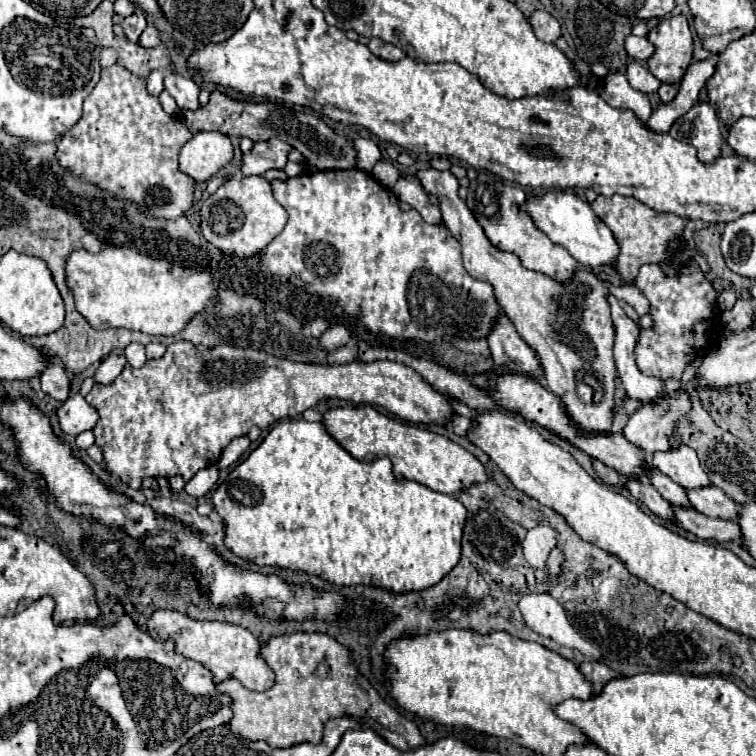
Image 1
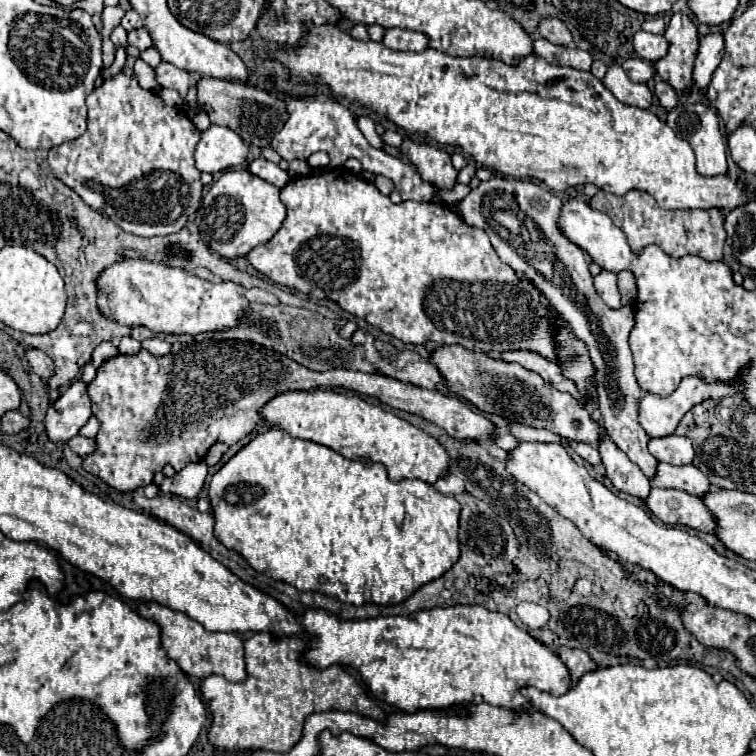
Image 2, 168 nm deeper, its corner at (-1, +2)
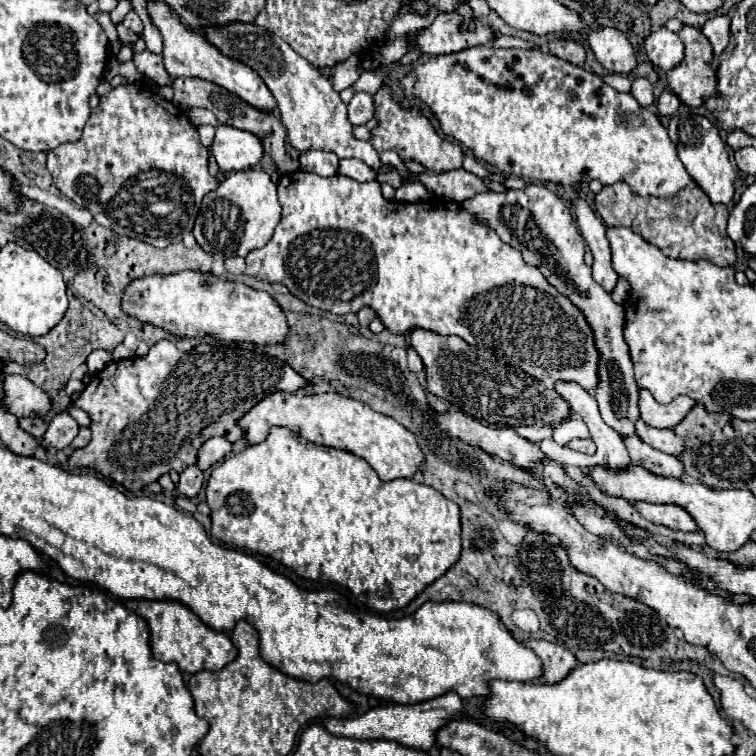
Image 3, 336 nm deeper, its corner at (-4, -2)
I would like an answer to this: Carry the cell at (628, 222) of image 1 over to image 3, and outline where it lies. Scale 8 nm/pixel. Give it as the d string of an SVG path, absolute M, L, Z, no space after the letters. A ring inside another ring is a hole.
M612 184L604 186L596 198L596 212L604 220L608 228L626 226L632 232L640 234L650 244L658 246L670 258L682 260L710 260L716 266L734 266L736 250L734 242L726 234L728 222L728 206L712 204L708 196L694 184L692 188L682 188L672 198L658 196L636 196L628 184Z

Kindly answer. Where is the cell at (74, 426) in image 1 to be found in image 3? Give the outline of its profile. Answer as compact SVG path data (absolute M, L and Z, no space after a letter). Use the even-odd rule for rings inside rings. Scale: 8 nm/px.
M62 412L62 414L54 416L54 420L50 422L50 426L42 438L42 448L64 450L66 446L70 446L70 442L76 438L76 434L78 434L78 422L68 412Z

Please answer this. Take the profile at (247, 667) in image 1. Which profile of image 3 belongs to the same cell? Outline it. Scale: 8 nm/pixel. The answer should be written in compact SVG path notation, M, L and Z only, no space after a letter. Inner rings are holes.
M124 600L138 616L142 616L150 630L150 648L156 660L176 662L182 672L196 674L200 670L222 670L236 658L236 648L224 632L208 628L188 606L176 600Z

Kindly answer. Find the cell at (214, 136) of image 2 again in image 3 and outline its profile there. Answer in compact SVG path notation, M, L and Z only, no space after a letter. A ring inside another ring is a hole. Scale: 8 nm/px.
M218 126L212 144L212 154L220 170L232 172L232 170L248 170L260 164L264 150L260 138L252 136L252 132L244 132L232 126Z

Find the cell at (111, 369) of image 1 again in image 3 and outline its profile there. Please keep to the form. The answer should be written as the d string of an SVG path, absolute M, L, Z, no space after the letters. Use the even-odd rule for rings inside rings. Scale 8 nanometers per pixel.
M94 350L88 358L86 358L86 366L88 366L88 370L92 372L92 374L96 374L96 372L100 372L106 364L110 364L112 362L112 354L108 352L108 350Z

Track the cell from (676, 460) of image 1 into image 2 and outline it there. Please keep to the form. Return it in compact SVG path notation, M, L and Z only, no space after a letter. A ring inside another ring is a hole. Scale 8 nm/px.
M665 436L665 438L651 438L649 440L649 452L665 464L677 464L677 466L685 466L685 464L693 464L693 444L689 438L685 436Z

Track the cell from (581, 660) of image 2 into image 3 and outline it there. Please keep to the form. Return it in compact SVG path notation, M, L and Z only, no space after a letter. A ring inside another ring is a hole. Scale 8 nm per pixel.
M528 638L522 642L526 648L534 650L534 654L542 660L542 676L538 682L542 684L556 684L560 682L574 666L578 666L574 654L566 650L564 646L546 642L546 640L534 640Z

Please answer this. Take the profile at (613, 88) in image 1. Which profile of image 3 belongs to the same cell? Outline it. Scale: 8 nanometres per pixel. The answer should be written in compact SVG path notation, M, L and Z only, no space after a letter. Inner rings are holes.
M636 78L632 84L630 94L638 100L640 106L652 106L654 104L654 94L652 94L652 84L648 82L648 78Z

